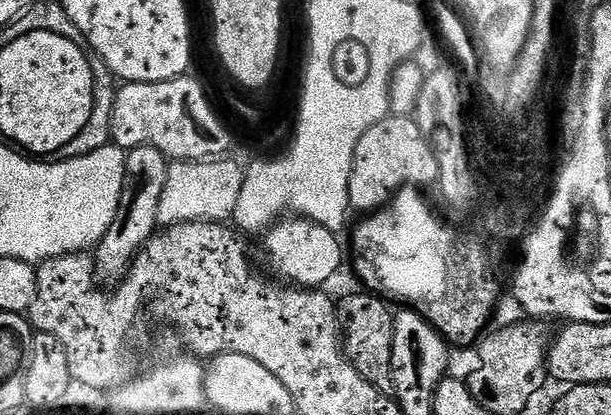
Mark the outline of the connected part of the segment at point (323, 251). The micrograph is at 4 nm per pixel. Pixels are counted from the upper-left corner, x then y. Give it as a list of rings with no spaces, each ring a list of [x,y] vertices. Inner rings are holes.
[[[286,217],[269,230],[266,235],[266,255],[270,258],[271,269],[275,271],[273,274],[279,280],[302,289],[318,289],[337,273],[342,263],[342,247],[338,244],[339,236],[324,229],[324,225],[313,223],[310,219]]]

